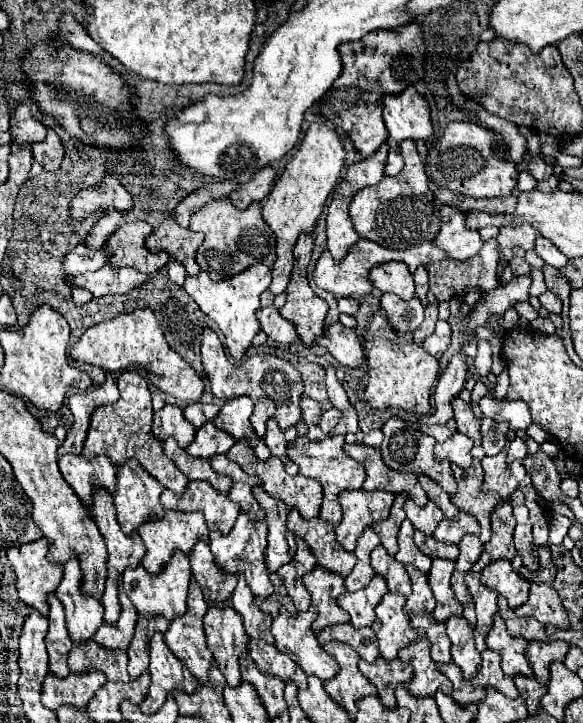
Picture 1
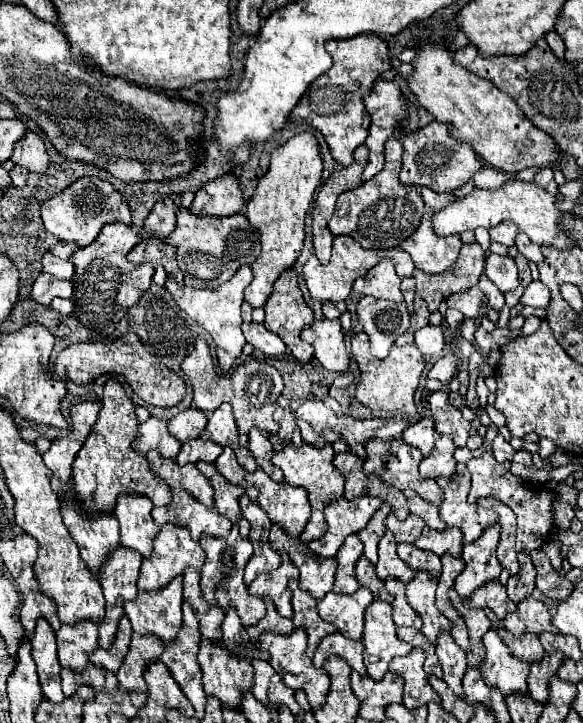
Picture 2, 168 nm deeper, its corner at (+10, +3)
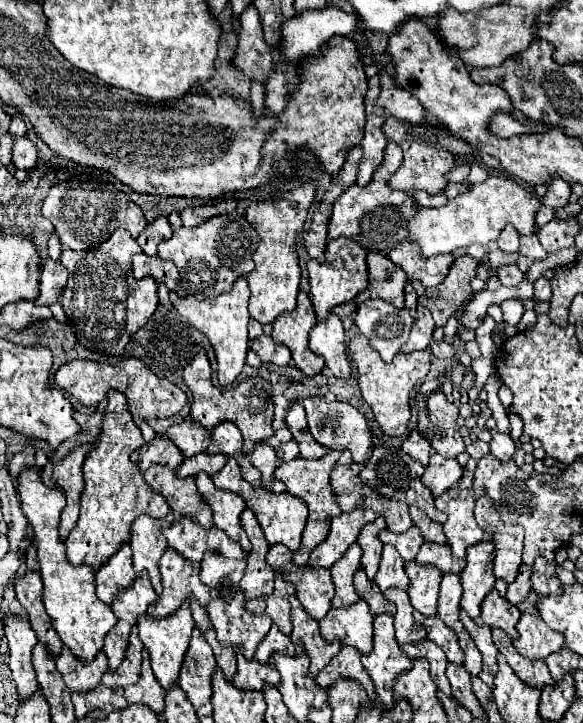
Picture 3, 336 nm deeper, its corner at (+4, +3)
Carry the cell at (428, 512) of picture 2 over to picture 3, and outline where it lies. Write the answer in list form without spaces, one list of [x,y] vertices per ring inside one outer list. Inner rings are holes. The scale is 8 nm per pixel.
[[[424,516],[424,522],[422,524],[414,524],[422,536],[424,536],[424,542],[434,542],[434,544],[446,544],[444,540],[444,532],[442,532],[442,526],[436,524],[436,522],[430,522],[426,516]]]

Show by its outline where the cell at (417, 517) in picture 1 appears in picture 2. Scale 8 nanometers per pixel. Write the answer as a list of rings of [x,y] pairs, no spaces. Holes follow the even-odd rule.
[[[392,512],[386,518],[386,528],[396,536],[396,542],[414,542],[422,534],[424,526],[426,526],[426,522],[416,514],[410,514],[406,520],[400,520]]]

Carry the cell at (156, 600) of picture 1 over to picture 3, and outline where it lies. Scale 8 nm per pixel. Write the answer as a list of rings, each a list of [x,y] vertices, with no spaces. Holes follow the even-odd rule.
[[[182,604],[176,614],[164,618],[164,620],[154,620],[150,616],[144,616],[144,620],[140,620],[140,624],[138,624],[138,630],[140,630],[140,640],[144,642],[144,648],[150,654],[150,666],[152,666],[152,672],[154,672],[158,684],[164,690],[170,690],[178,680],[180,666],[182,666],[182,660],[184,660],[184,654],[188,650],[190,636],[192,636],[192,630],[194,630],[190,606]]]

